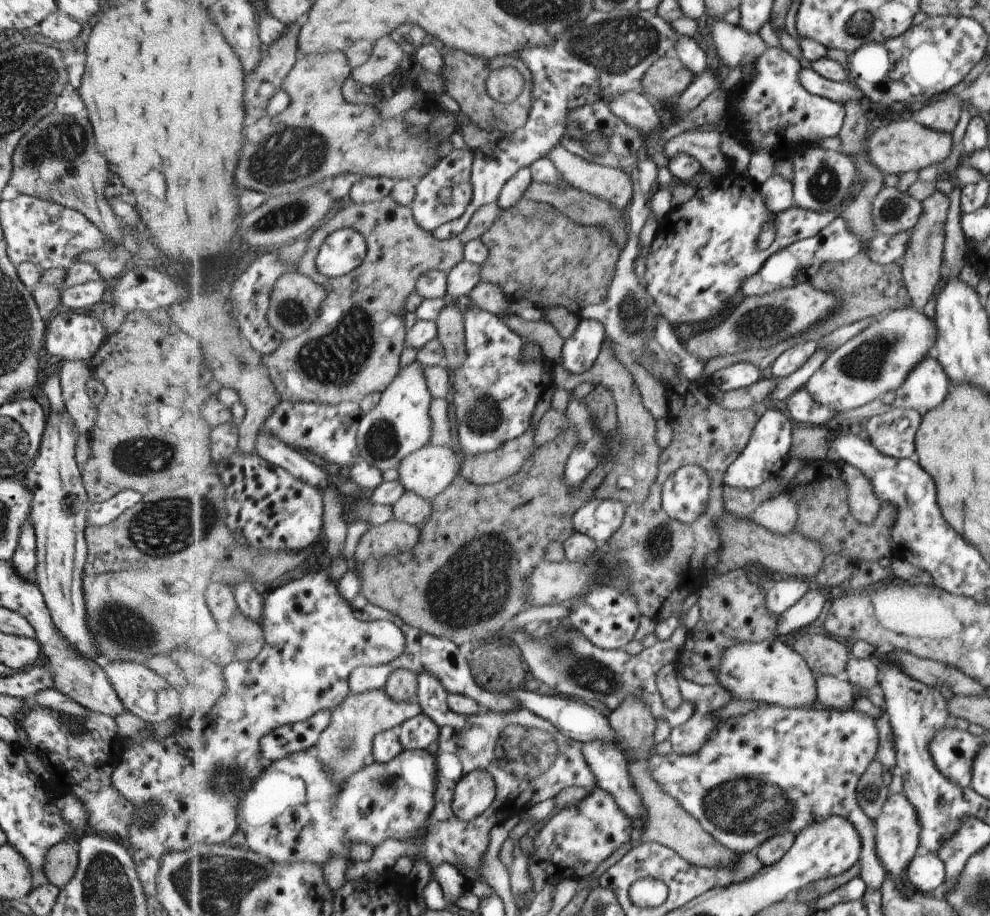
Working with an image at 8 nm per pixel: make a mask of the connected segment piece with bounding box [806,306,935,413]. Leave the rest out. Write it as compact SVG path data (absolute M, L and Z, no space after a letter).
M912 306L889 311L831 353L806 388L815 402L836 413L881 398L885 392L899 388L907 374L930 353L934 347L934 329L934 320Z

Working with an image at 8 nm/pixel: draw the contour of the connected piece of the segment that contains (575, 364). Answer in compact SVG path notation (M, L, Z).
M582 318L577 331L562 348L560 368L575 375L588 372L601 355L606 341L605 326L601 322Z

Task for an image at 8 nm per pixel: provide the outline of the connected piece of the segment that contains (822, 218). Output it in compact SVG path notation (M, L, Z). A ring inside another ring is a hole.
M733 171L721 174L711 186L698 189L696 195L678 208L673 208L661 223L659 223L657 236L647 260L647 274L643 281L647 291L651 294L661 314L671 322L673 329L681 324L695 324L705 322L709 318L719 316L727 302L743 288L745 278L751 278L763 269L767 260L778 251L788 248L804 239L818 236L833 220L841 216L842 209L836 211L815 212L792 207L785 212L771 212L763 198L762 186L751 180L749 174L738 174ZM773 224L777 228L775 242L763 250L759 246L759 236L763 228Z

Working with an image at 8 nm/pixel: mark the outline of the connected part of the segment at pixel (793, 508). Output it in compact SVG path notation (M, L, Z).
M786 489L777 498L763 502L749 520L775 534L791 534L799 522L799 502Z

